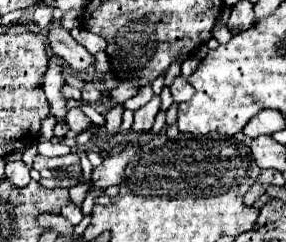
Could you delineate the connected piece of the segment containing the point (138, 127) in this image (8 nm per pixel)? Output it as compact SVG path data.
M153 95L153 99L145 107L135 111L135 121L133 121L131 129L133 131L151 131L159 109L161 109L161 99L159 99L159 95Z

